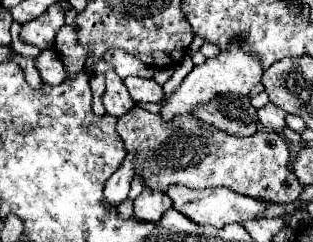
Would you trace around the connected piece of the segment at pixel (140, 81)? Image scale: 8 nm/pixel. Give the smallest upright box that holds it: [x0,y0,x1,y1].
[124,78,164,104]

